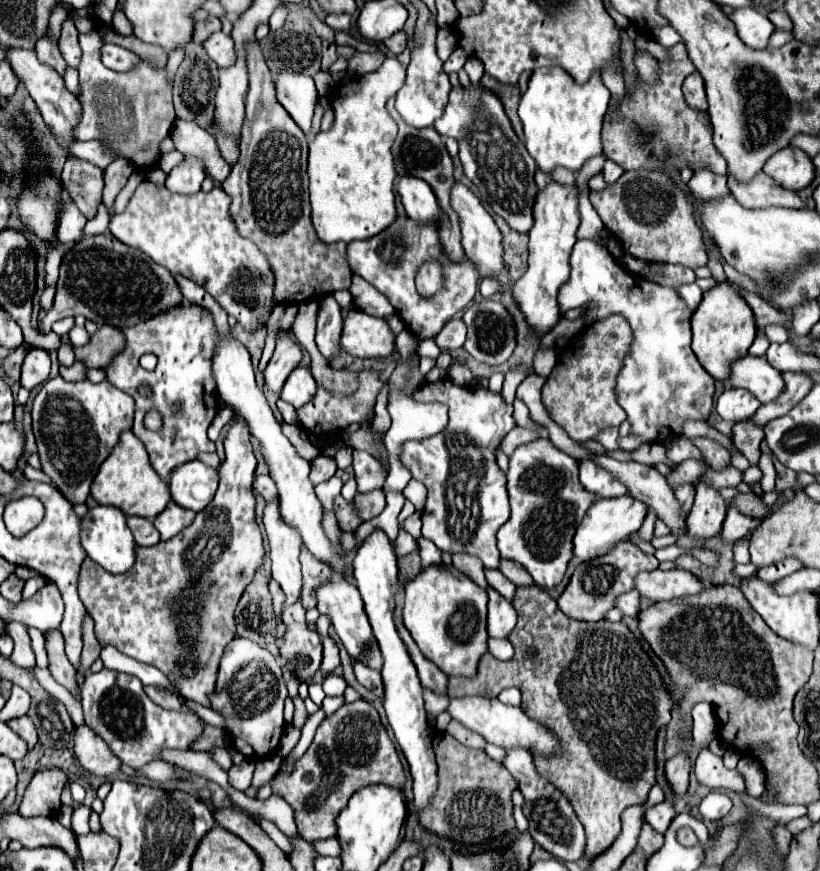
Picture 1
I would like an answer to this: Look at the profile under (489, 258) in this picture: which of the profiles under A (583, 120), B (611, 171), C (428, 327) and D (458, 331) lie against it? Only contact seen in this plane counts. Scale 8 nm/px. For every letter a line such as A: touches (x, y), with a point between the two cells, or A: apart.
A: apart
B: apart
C: touches (474, 265)
D: apart

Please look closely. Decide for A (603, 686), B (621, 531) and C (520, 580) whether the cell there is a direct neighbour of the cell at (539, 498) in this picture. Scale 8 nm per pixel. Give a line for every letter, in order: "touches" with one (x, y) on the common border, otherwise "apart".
A: touches (540, 586)
B: touches (577, 527)
C: touches (521, 566)

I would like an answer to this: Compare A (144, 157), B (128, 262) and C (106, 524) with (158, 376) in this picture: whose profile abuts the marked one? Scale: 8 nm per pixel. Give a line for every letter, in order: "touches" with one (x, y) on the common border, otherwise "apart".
A: apart
B: touches (151, 318)
C: apart

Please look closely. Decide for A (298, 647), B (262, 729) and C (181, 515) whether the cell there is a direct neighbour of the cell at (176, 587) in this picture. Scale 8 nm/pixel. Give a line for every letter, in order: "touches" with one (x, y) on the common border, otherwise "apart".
A: apart
B: touches (218, 669)
C: touches (181, 531)

